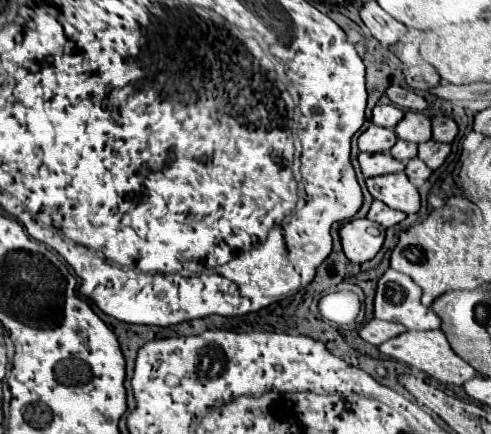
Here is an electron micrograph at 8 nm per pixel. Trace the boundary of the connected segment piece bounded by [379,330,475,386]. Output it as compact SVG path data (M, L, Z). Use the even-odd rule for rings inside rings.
M407 330L407 332L383 342L379 346L379 352L385 354L387 358L391 358L391 360L397 360L397 362L403 362L411 368L417 368L417 370L429 374L431 378L435 378L443 384L461 386L461 384L465 384L467 380L471 380L475 376L475 370L451 350L451 346L449 346L449 342L447 342L447 338L441 330L423 330L423 332Z

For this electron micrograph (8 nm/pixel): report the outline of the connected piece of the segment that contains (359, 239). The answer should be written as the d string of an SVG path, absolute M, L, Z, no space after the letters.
M367 218L351 220L339 230L339 236L343 252L351 262L367 262L381 250L385 228Z

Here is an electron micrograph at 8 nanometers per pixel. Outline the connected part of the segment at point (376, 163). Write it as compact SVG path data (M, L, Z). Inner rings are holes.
M361 152L359 154L359 164L361 164L361 170L363 170L365 178L405 170L405 164L395 160L391 154L365 154L365 152Z

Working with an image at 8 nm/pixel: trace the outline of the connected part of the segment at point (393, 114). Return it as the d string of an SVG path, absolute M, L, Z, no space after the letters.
M377 104L371 112L371 122L385 128L395 128L395 124L403 118L403 110L395 108L393 104Z

